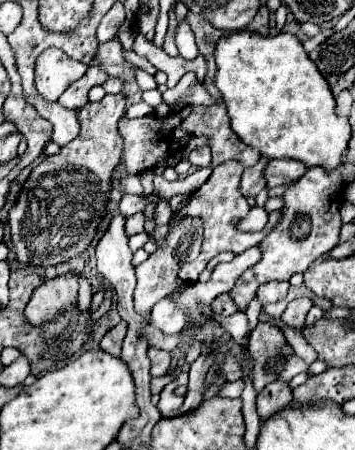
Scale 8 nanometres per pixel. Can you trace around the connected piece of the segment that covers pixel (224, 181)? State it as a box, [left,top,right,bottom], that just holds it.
[177,163,283,283]

